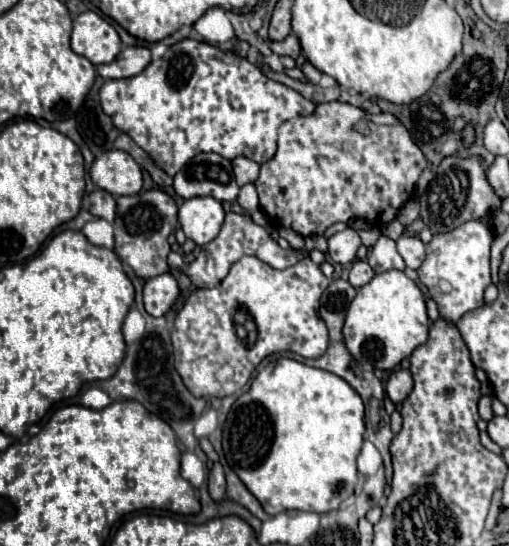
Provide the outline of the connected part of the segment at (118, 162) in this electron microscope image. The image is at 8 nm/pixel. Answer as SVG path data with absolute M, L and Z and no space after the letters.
M110 149L96 157L90 167L90 177L100 189L114 197L136 195L142 189L142 171L138 163L130 153L120 149Z

